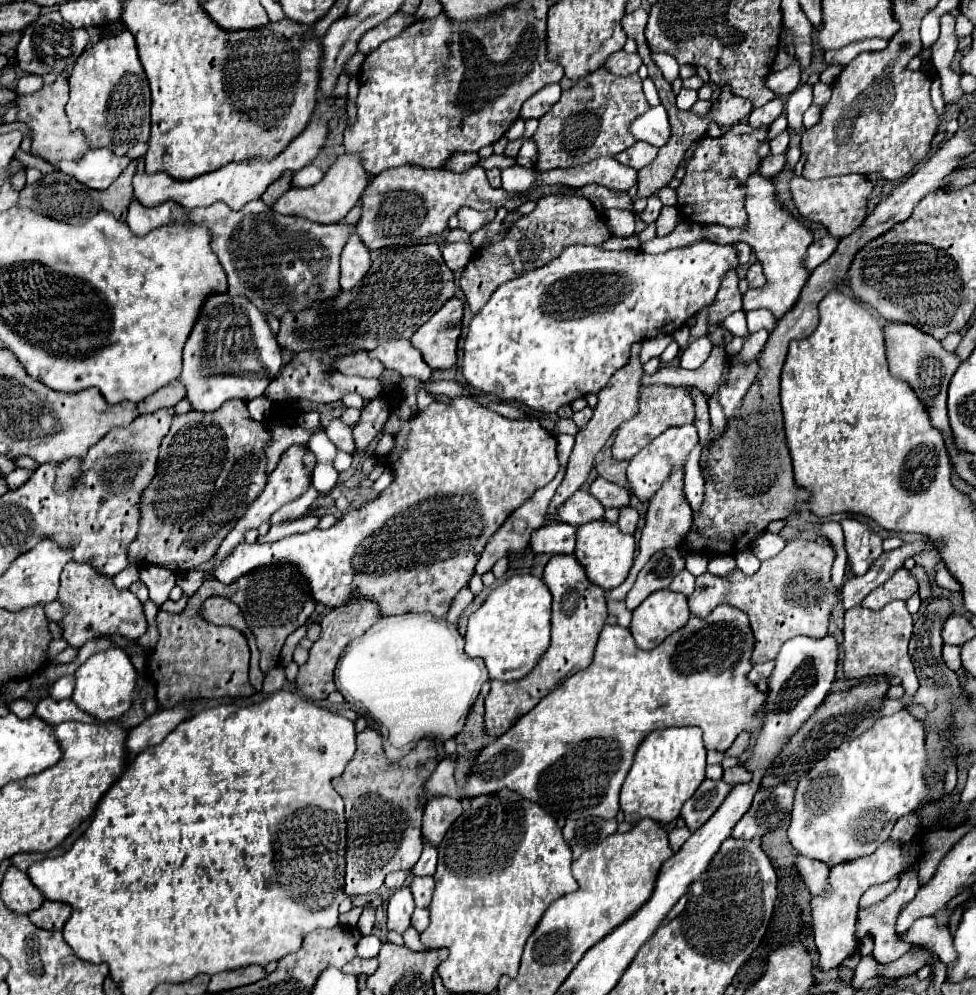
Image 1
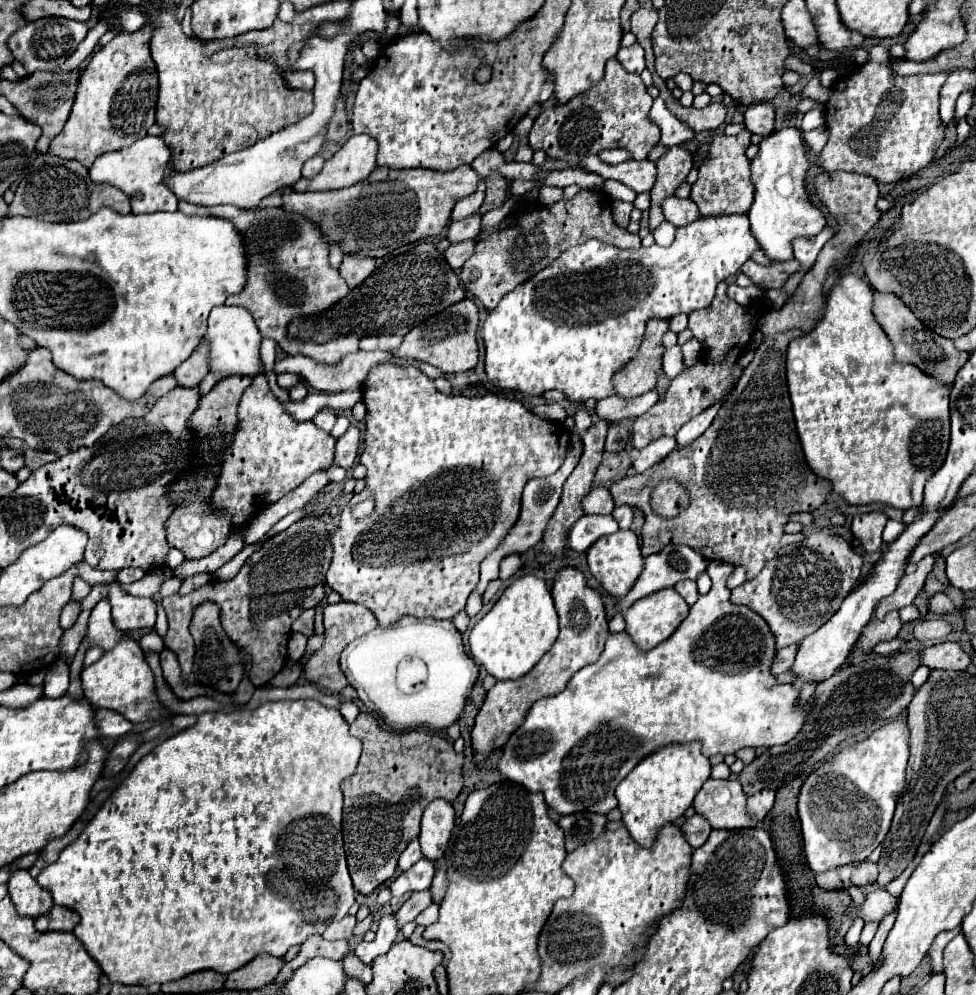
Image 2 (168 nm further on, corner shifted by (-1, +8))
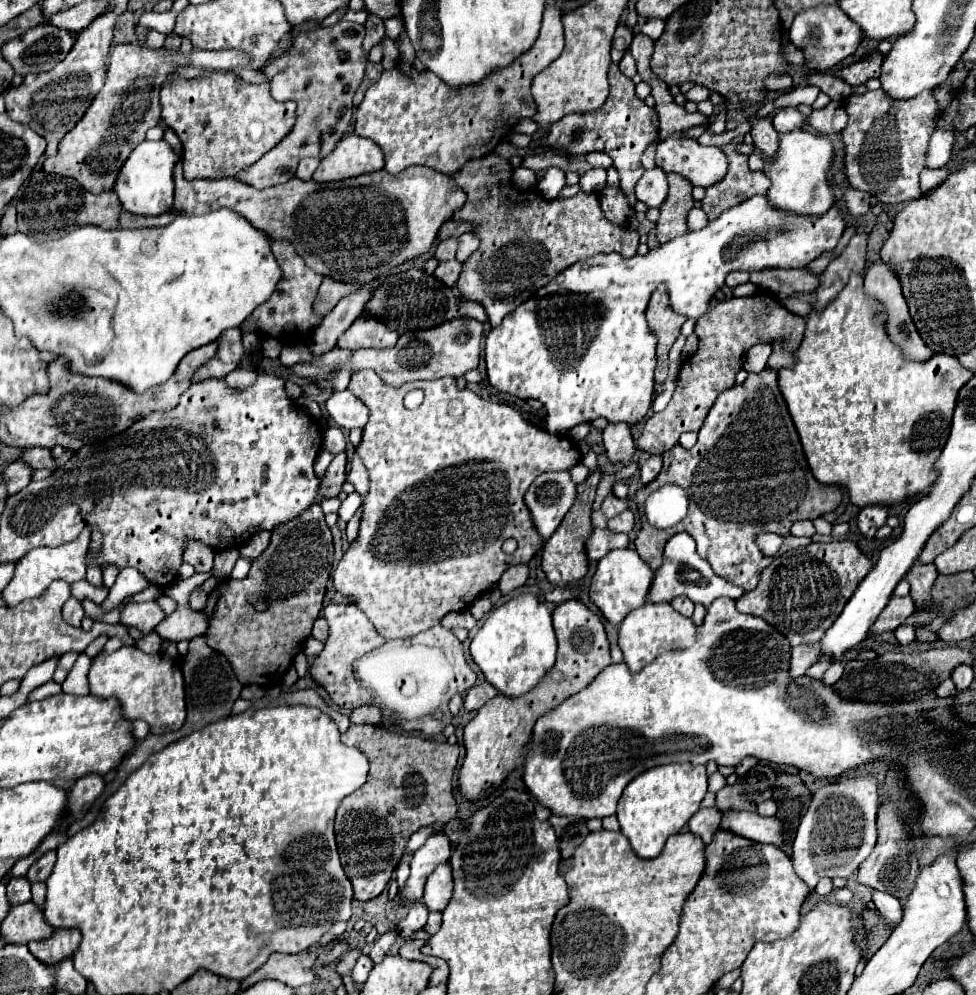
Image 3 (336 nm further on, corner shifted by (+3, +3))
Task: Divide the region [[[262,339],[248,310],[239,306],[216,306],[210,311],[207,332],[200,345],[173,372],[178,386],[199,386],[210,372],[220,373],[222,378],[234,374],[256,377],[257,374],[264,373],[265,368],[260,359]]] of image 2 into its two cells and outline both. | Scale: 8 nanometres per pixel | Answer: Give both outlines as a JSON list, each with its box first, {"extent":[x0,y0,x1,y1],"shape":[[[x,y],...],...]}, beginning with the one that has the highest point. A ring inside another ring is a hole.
[{"extent":[201,306,265,378],"shape":[[[216,306],[210,311],[207,332],[201,340],[210,345],[210,372],[220,373],[222,378],[234,374],[256,377],[257,374],[264,373],[265,368],[260,359],[262,339],[248,310],[239,306]]]},{"extent":[173,342,211,387],"shape":[[[201,342],[196,350],[192,352],[186,361],[176,367],[173,372],[178,386],[193,387],[199,386],[207,374],[211,371],[210,366],[210,345],[208,342]]]}]

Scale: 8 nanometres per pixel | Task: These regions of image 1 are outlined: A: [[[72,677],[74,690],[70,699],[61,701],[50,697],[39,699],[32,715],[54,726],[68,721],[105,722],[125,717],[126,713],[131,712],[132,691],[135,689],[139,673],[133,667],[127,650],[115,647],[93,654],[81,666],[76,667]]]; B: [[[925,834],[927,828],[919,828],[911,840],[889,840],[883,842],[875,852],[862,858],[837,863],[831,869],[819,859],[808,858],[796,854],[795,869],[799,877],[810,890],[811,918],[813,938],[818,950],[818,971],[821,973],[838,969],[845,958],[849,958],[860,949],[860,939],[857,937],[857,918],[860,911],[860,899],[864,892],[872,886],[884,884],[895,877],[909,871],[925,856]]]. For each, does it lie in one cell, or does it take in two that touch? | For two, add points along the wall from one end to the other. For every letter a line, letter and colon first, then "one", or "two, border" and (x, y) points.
A: two, border (70, 698), (83, 710), (95, 721)
B: two, border (829, 868), (825, 891), (812, 895)

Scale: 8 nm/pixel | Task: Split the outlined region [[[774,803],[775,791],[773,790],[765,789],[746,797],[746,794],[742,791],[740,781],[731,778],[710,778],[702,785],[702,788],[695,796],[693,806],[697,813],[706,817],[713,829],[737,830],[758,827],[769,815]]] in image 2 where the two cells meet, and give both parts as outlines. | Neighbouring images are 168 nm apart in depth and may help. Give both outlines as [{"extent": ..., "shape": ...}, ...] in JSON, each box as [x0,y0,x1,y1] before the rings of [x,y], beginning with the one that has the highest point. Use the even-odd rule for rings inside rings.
[{"extent":[693,778,761,829],"shape":[[[710,778],[702,785],[693,803],[713,829],[755,828],[761,822],[749,813],[747,797],[740,781]]]},{"extent":[747,789,775,823],"shape":[[[770,789],[762,790],[747,797],[749,813],[753,814],[761,823],[769,815],[770,809],[775,803],[775,791]]]}]

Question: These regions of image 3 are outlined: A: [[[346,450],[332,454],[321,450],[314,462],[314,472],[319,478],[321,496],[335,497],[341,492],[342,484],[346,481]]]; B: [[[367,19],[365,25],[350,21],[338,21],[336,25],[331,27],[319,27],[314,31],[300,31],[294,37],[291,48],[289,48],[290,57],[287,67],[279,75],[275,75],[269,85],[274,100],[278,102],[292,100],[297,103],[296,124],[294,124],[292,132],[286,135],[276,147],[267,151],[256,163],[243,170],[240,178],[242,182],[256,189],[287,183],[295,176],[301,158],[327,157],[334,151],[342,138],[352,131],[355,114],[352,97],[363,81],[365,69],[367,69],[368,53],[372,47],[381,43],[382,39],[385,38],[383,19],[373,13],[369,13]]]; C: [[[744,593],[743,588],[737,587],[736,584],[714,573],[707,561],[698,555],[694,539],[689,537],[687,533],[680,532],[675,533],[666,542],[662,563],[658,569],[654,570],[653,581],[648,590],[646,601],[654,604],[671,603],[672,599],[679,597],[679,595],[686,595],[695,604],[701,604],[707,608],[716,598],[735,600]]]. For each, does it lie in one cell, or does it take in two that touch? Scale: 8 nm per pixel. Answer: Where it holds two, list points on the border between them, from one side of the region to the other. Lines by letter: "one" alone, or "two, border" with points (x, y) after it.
A: two, border (334, 454), (327, 467), (320, 479)
B: two, border (365, 25), (362, 50), (366, 56)
C: one

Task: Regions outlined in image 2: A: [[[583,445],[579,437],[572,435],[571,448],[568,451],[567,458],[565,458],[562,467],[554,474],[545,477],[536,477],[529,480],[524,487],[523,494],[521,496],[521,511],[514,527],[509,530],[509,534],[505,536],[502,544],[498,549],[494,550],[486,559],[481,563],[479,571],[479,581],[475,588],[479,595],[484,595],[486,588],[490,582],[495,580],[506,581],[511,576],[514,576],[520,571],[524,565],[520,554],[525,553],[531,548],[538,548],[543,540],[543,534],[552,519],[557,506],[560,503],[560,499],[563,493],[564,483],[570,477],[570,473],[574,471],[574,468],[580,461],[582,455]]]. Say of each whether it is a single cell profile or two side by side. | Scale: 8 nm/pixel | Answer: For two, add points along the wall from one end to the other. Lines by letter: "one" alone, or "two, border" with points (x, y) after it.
A: two, border (519, 554), (517, 552), (510, 553), (499, 562), (499, 577)

